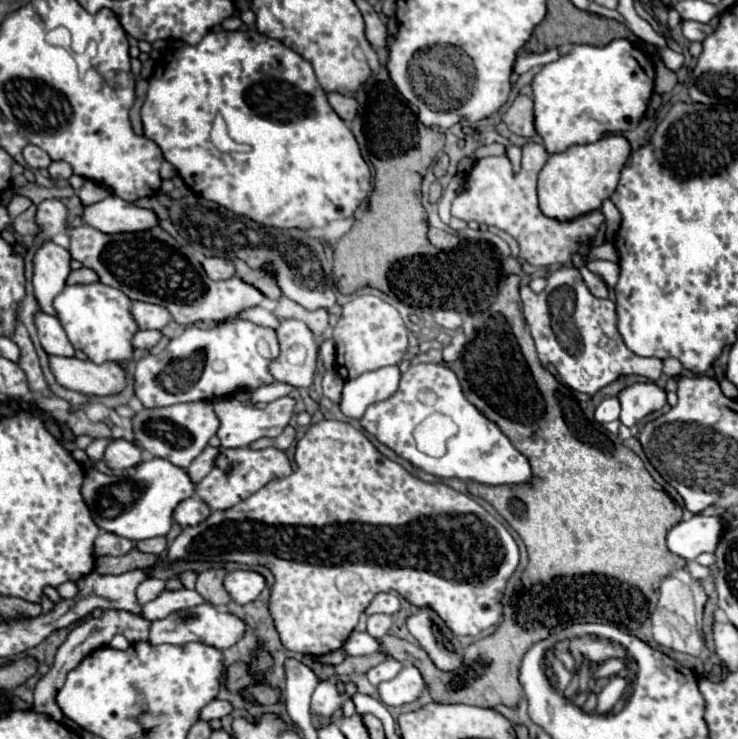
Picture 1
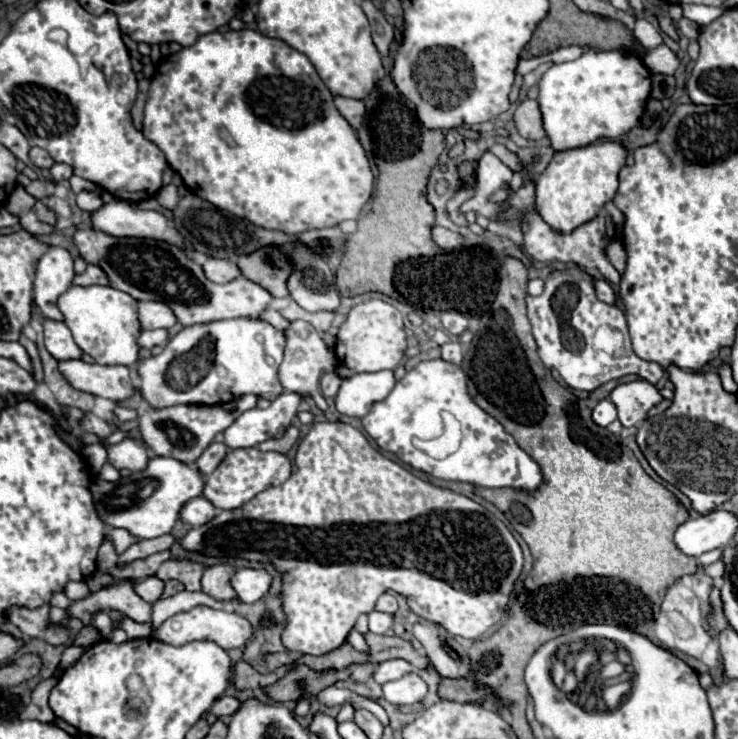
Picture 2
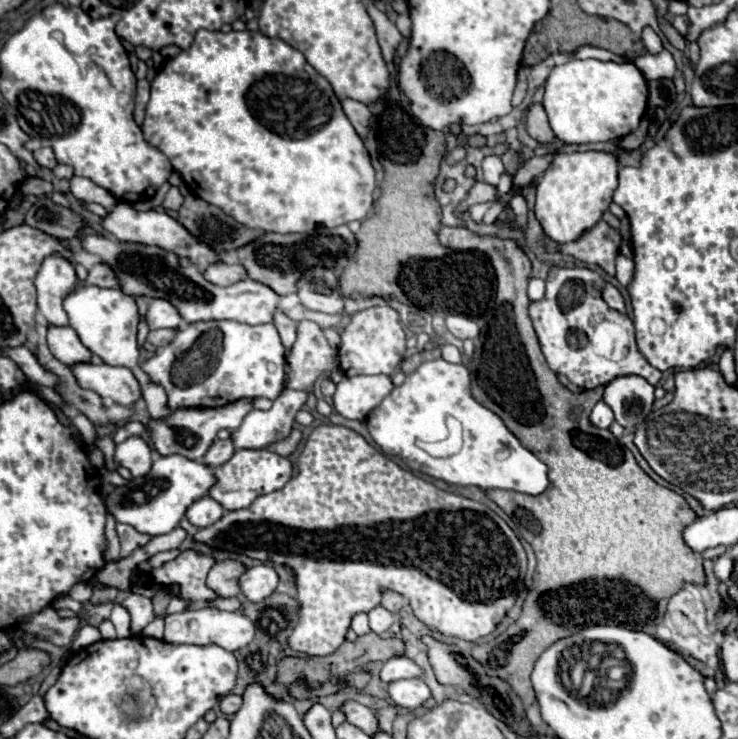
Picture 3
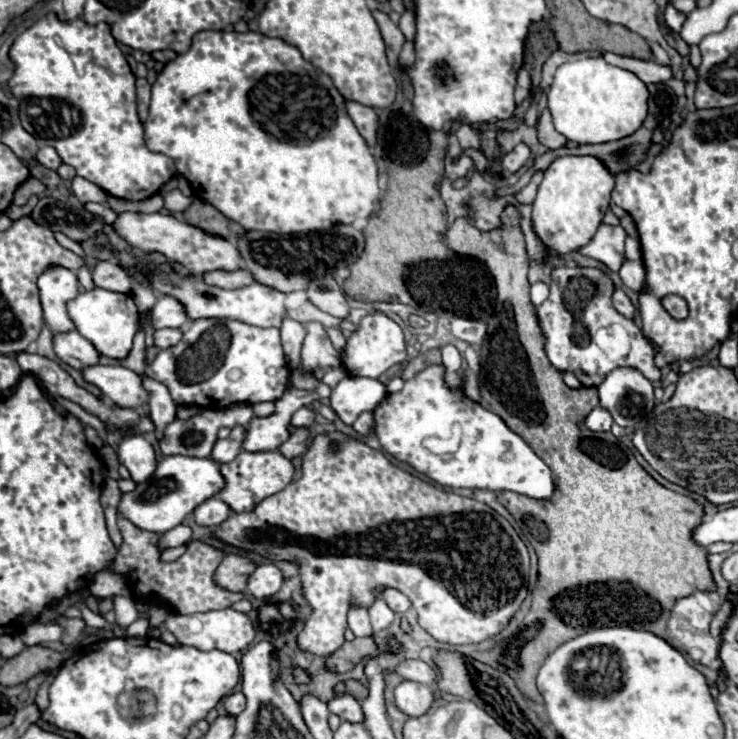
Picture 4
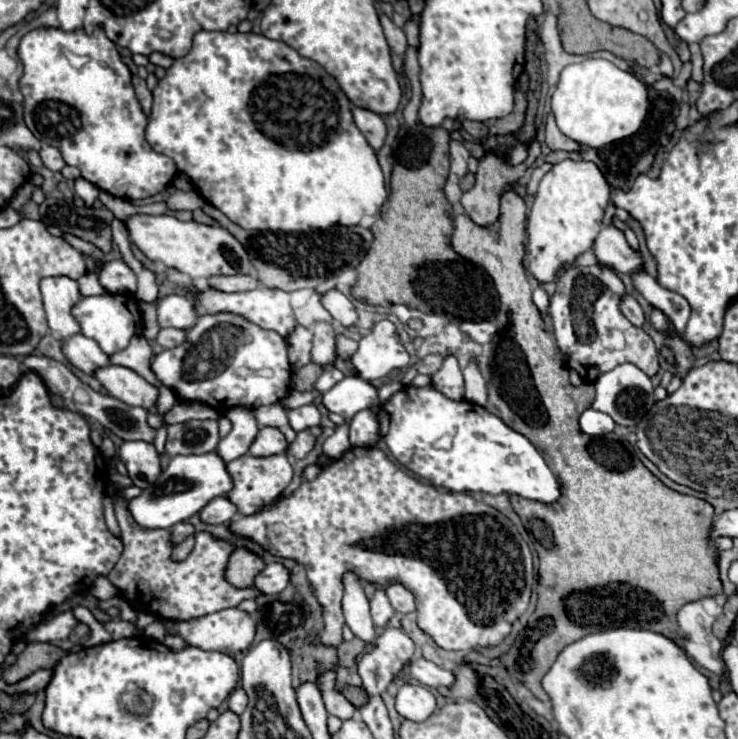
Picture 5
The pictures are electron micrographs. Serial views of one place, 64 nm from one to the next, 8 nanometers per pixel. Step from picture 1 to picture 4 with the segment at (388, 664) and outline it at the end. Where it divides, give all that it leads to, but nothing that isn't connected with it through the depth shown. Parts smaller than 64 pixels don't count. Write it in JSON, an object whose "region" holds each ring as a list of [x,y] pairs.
{"region":[[[402,660],[396,670],[394,670],[400,678],[406,678],[406,680],[414,680],[414,682],[422,682],[422,684],[432,684],[438,680],[438,674],[436,670],[422,662],[422,660]]]}

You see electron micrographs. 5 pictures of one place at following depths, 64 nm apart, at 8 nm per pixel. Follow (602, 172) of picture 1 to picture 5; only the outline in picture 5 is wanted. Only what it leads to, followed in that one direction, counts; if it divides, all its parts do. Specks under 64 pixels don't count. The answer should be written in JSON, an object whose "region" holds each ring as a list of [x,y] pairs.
{"region":[[[562,160],[542,178],[528,214],[528,252],[524,266],[538,282],[552,282],[564,264],[590,250],[602,228],[602,216],[610,202],[610,186],[598,166],[588,160]]]}

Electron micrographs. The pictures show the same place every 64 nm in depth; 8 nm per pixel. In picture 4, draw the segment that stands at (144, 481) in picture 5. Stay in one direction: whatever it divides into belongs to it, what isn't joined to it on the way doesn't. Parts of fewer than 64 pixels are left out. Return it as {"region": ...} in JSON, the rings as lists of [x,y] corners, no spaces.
{"region":[[[128,436],[118,446],[118,460],[124,464],[134,482],[148,480],[156,470],[156,454],[144,436]]]}

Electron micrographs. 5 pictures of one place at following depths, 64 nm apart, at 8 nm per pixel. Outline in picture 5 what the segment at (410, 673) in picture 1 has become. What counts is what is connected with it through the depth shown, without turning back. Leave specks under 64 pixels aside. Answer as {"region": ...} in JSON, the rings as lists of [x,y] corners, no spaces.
{"region":[[[402,684],[396,694],[396,710],[400,716],[422,722],[436,710],[434,694],[422,684]]]}

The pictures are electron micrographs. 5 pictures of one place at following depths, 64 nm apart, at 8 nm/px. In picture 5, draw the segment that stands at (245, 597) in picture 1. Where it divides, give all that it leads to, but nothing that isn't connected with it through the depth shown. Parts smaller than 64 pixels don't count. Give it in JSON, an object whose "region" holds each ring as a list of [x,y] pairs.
{"region":[[[266,564],[264,570],[254,578],[254,588],[260,590],[260,594],[278,594],[280,590],[284,590],[288,584],[288,570],[278,564]]]}

